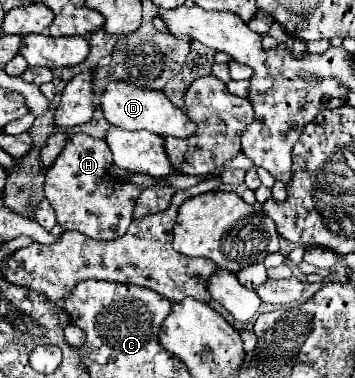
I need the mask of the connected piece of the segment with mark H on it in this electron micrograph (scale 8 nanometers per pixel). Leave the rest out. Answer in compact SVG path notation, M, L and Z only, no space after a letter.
M86 133L70 135L44 181L44 195L54 207L56 221L64 231L78 231L98 241L112 241L128 231L136 199L144 187L112 177L110 165L112 153L104 139L94 139Z

